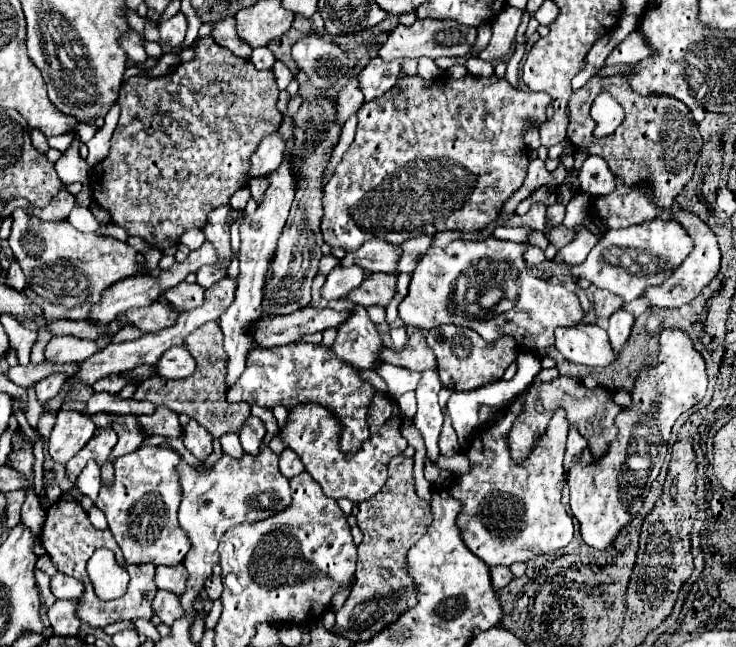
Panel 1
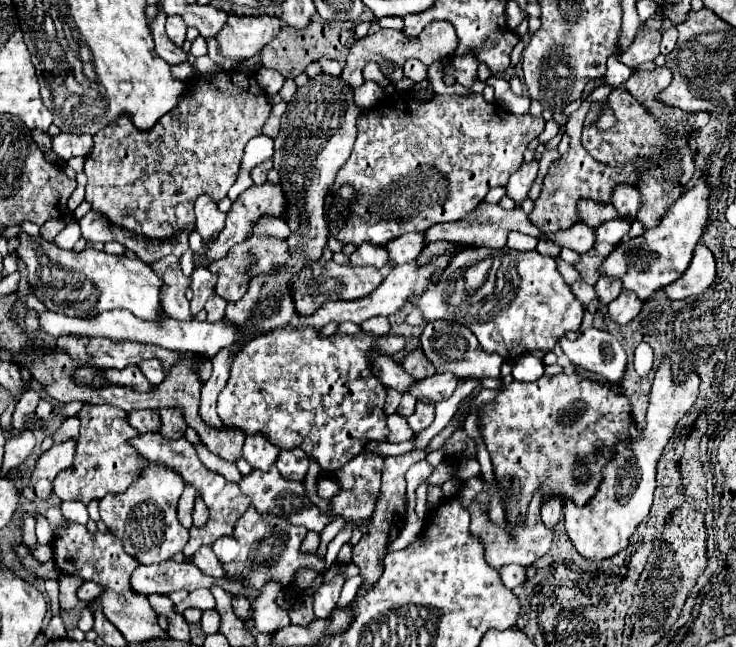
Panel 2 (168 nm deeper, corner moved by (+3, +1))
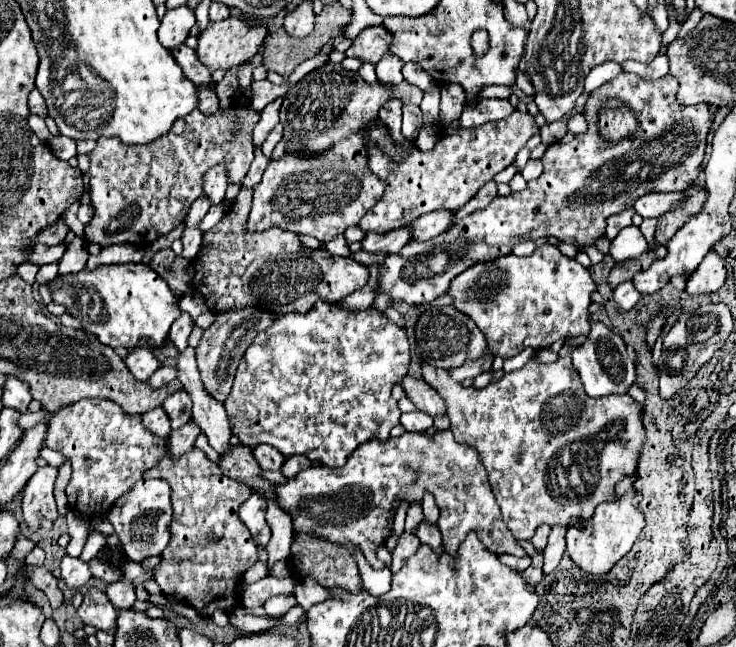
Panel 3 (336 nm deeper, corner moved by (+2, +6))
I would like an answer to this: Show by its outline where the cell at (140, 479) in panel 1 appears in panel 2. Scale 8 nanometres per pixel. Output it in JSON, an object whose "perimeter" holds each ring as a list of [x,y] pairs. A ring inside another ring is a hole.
{"perimeter":[[[148,465],[142,471],[142,477],[134,481],[134,485],[130,485],[126,493],[118,493],[118,495],[110,493],[110,497],[104,497],[100,501],[100,515],[106,527],[122,541],[126,553],[130,553],[144,565],[162,563],[162,561],[168,561],[174,553],[182,551],[182,547],[188,541],[188,529],[184,529],[176,517],[176,503],[182,491],[184,491],[184,481],[182,477],[178,477],[178,473],[170,473],[170,469],[158,469],[158,465]]]}

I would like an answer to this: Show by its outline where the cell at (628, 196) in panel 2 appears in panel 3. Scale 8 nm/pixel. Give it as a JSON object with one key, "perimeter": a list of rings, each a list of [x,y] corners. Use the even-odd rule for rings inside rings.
{"perimeter":[[[669,192],[669,194],[645,194],[641,196],[633,208],[637,214],[641,214],[643,218],[659,218],[661,214],[673,210],[675,206],[679,206],[683,200],[681,192]]]}

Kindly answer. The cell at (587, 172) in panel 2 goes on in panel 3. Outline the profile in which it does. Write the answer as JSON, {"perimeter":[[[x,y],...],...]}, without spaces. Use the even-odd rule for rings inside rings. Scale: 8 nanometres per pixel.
{"perimeter":[[[621,72],[611,82],[603,84],[601,88],[593,90],[585,102],[585,120],[589,130],[585,134],[577,134],[567,144],[551,144],[541,158],[545,170],[537,180],[531,180],[523,192],[509,194],[507,198],[497,196],[487,208],[477,210],[465,216],[459,224],[451,226],[447,232],[435,236],[427,242],[411,242],[395,256],[387,256],[383,264],[379,264],[379,282],[377,294],[391,296],[393,302],[407,302],[407,304],[429,304],[439,294],[447,292],[453,276],[461,274],[469,266],[481,260],[495,260],[499,254],[509,254],[517,242],[523,240],[537,240],[541,236],[555,236],[557,240],[565,240],[569,244],[593,244],[601,234],[605,234],[605,220],[611,214],[617,214],[625,208],[631,208],[633,202],[647,194],[647,192],[677,192],[685,190],[697,178],[697,168],[705,154],[705,138],[711,128],[711,112],[707,104],[683,106],[675,100],[677,94],[677,80],[675,76],[667,74],[657,80],[643,80],[637,74]],[[629,104],[631,110],[637,114],[639,132],[635,138],[621,140],[617,144],[603,142],[597,134],[597,110],[601,106],[617,106]]]}

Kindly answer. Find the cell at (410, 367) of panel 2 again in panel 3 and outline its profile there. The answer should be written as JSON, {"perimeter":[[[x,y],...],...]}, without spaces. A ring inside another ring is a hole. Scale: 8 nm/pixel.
{"perimeter":[[[571,356],[559,358],[553,364],[539,364],[531,358],[521,370],[509,372],[481,390],[475,386],[463,388],[459,382],[451,380],[447,370],[427,362],[421,364],[421,372],[425,382],[445,398],[455,440],[479,450],[503,522],[517,540],[531,540],[539,524],[569,526],[577,520],[589,520],[601,502],[613,500],[615,484],[625,476],[635,474],[645,440],[641,406],[637,408],[637,402],[629,394],[601,396],[599,400],[587,396],[587,392],[583,392],[583,382],[577,376],[579,372],[571,368]]]}

